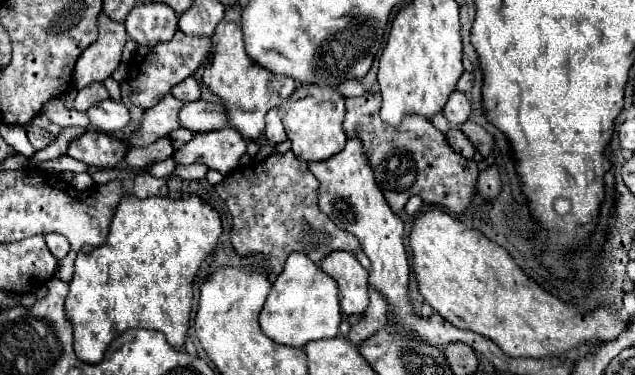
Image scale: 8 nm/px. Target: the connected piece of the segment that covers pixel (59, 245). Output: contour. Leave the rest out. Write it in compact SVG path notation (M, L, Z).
M47 234L45 236L45 242L47 242L47 248L51 250L51 254L55 258L65 258L67 252L69 252L69 242L61 236L61 234Z

